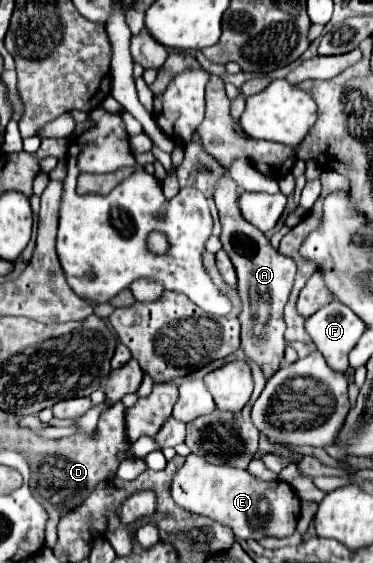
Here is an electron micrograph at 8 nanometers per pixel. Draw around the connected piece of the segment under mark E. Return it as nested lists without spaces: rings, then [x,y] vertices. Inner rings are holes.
[[[189,454],[183,468],[173,476],[171,498],[177,506],[227,524],[241,540],[261,540],[265,536],[291,536],[299,518],[299,498],[287,482],[261,482],[247,470],[233,470],[231,466],[213,466],[205,458]]]

